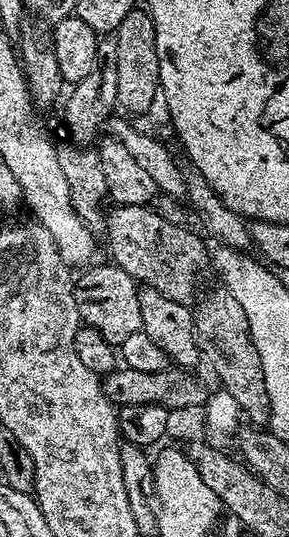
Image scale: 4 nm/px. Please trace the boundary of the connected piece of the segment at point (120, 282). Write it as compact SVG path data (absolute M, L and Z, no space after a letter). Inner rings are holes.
M111 265L112 267L96 266L89 266L85 270L89 271L81 279L79 276L75 280L76 304L80 310L81 320L87 326L98 329L98 333L102 333L102 337L106 337L106 341L118 345L122 341L126 341L126 337L144 330L140 287L137 280L118 265Z

